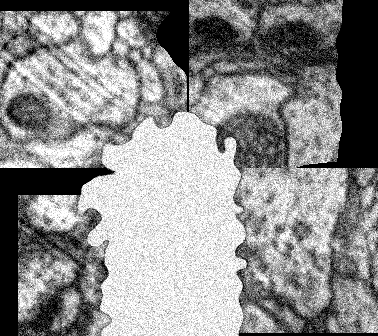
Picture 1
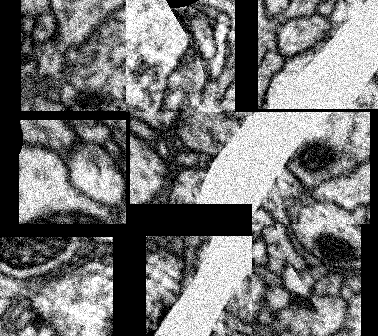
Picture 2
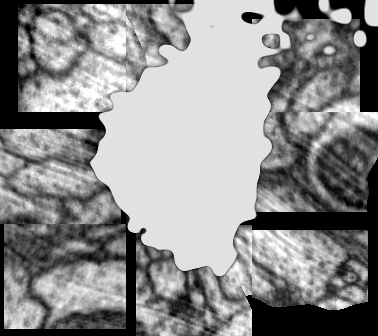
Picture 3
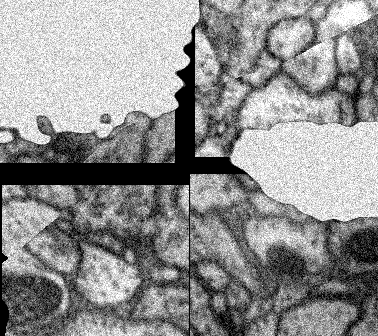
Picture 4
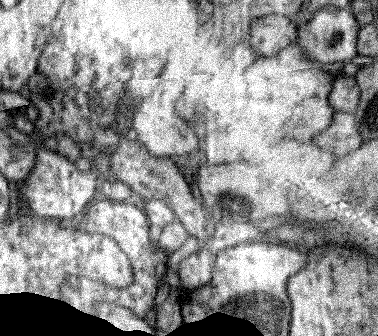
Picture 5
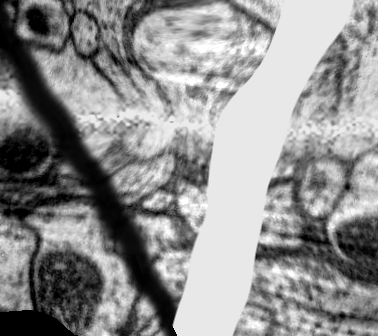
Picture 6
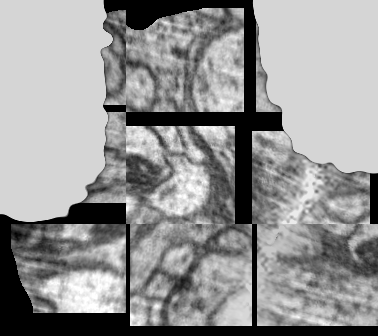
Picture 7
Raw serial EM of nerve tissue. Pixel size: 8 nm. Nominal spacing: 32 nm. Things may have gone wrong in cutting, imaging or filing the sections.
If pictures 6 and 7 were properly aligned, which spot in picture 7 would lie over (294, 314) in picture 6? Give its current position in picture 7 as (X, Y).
(308, 312)

